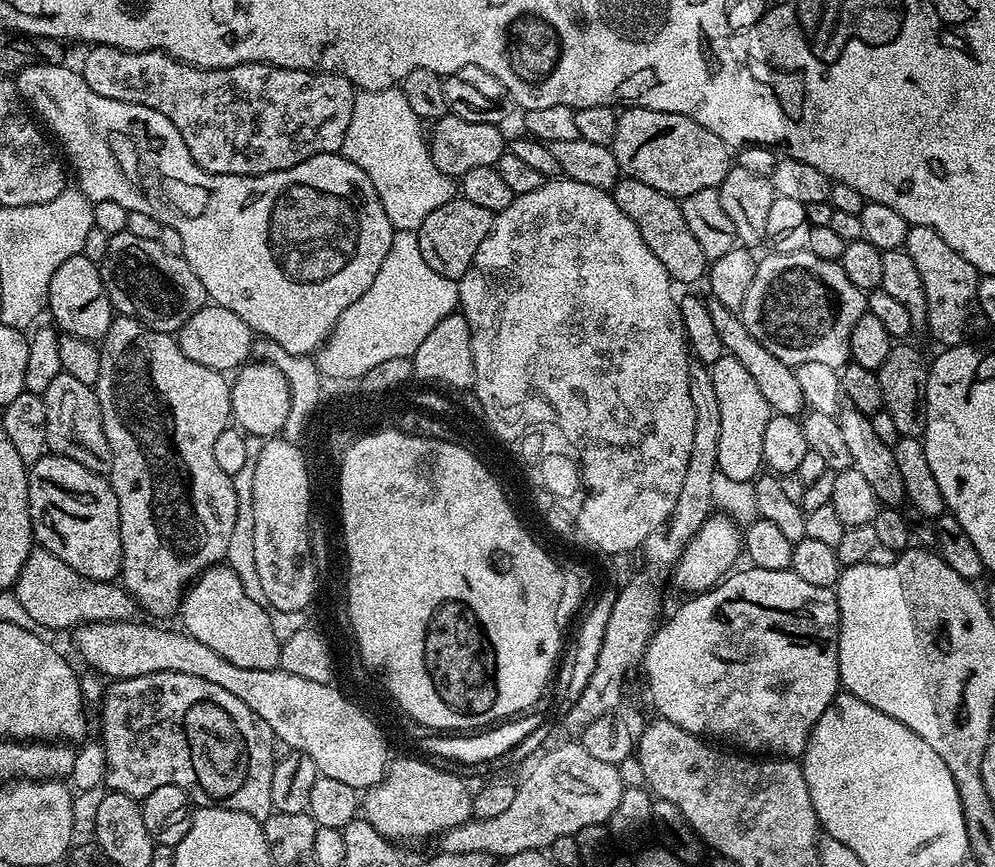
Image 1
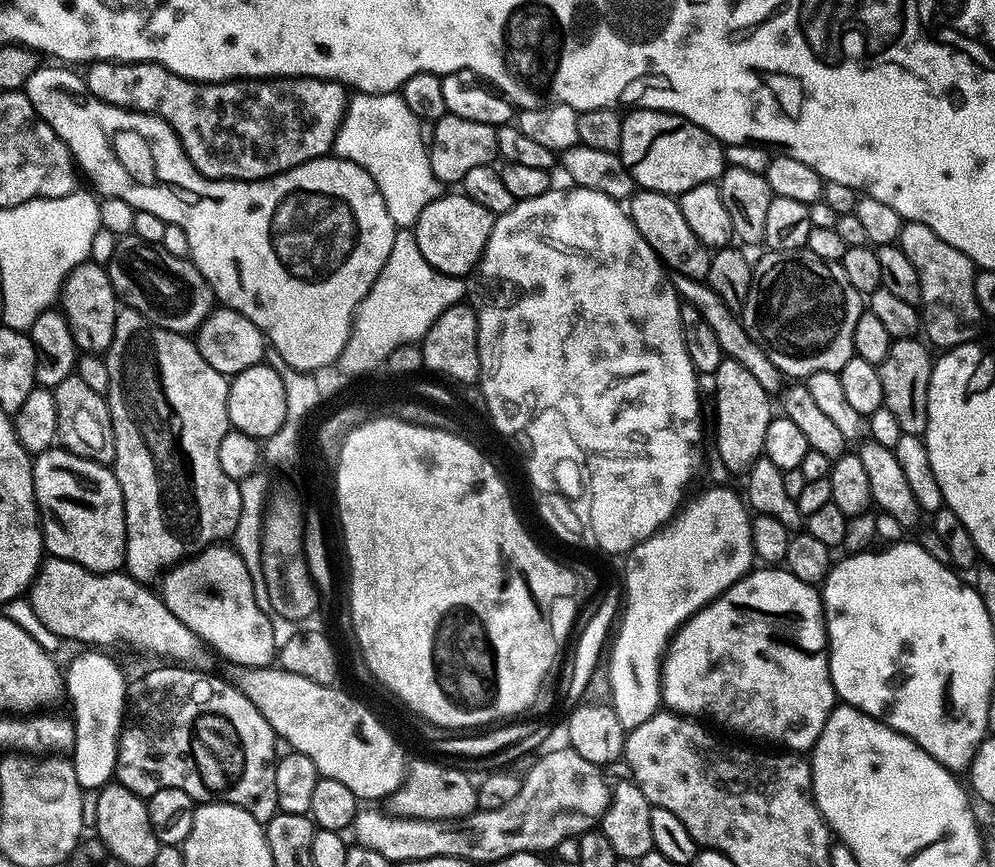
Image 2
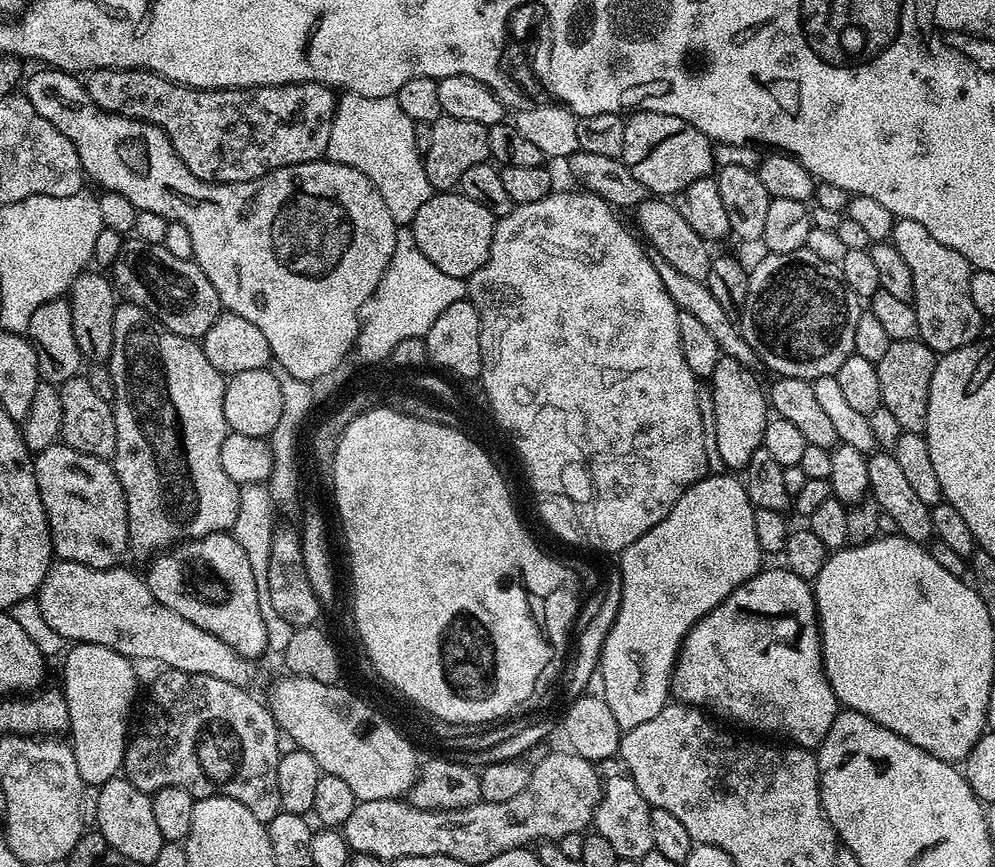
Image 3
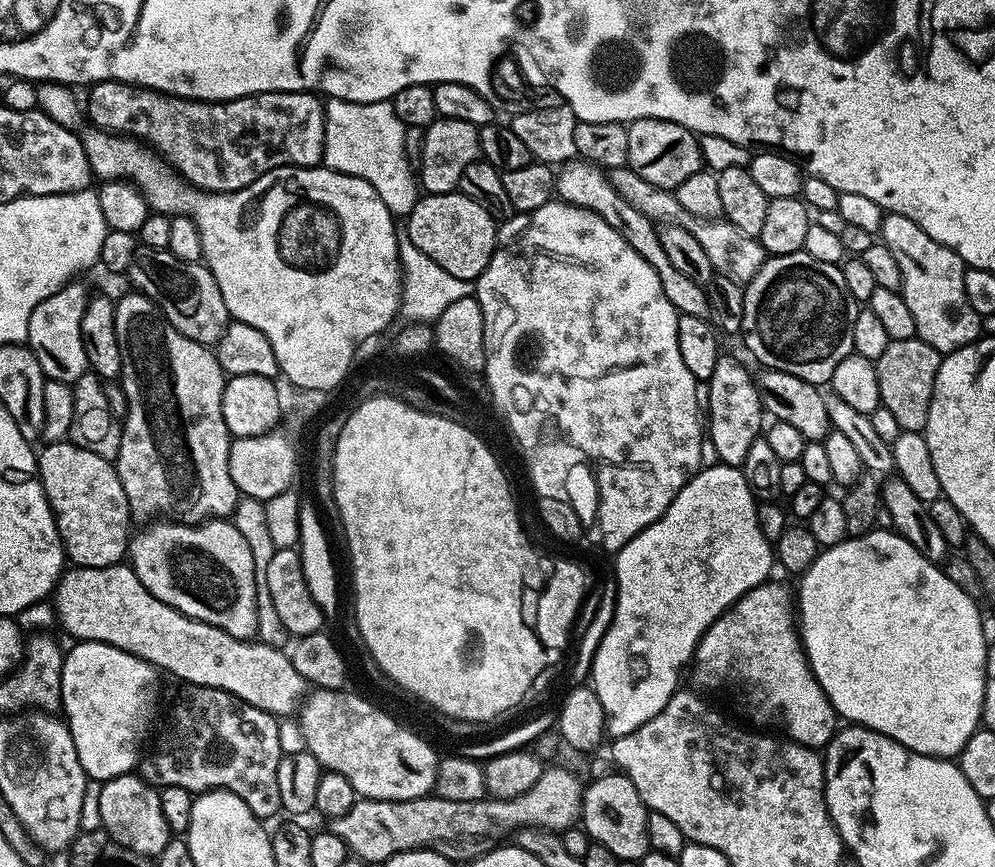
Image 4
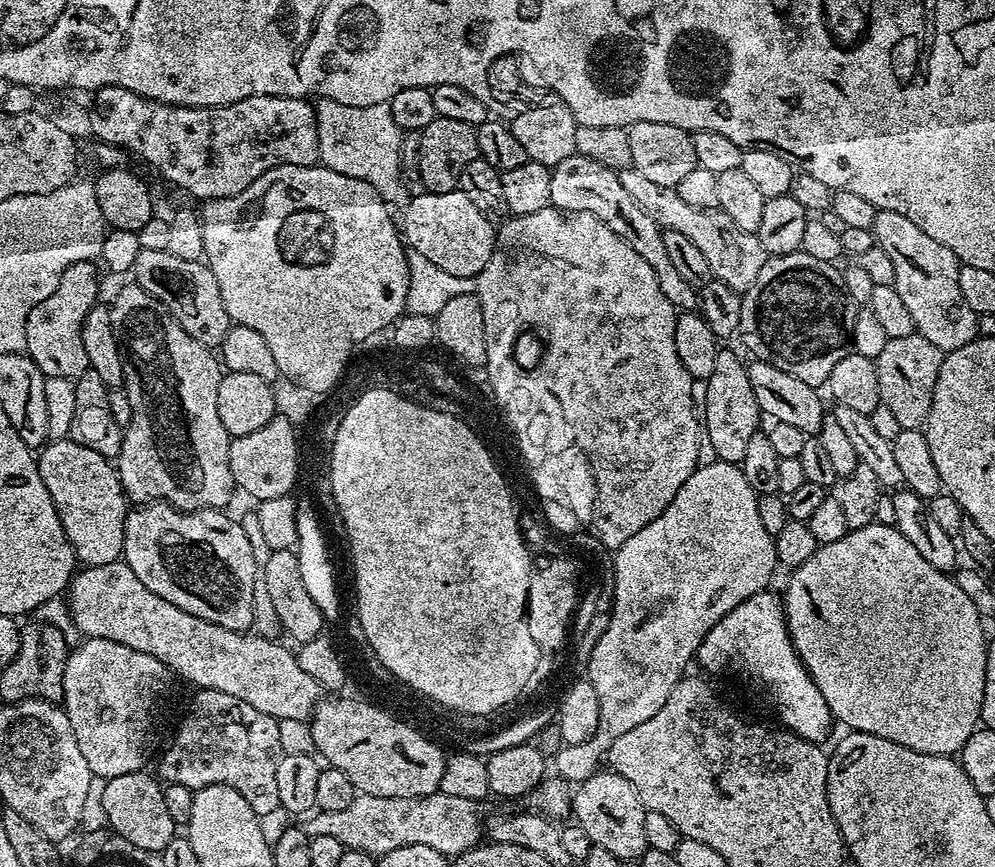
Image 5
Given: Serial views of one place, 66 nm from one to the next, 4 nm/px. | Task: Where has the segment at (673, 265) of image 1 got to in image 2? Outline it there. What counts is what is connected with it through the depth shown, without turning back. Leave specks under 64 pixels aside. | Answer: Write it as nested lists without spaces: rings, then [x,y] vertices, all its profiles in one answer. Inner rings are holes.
[[[636,190],[627,201],[626,211],[634,226],[638,226],[638,234],[646,238],[646,242],[669,273],[691,280],[707,281],[712,252],[705,244],[698,242],[694,230],[690,230],[686,218],[682,218],[677,197],[667,196],[661,192]]]

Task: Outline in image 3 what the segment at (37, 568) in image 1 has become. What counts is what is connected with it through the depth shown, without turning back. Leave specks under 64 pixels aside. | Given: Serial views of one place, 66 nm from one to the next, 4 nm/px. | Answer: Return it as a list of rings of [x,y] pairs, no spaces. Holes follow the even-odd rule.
[[[57,559],[40,583],[40,620],[59,634],[61,641],[101,644],[120,652],[133,662],[157,660],[173,672],[193,672],[222,678],[241,686],[251,685],[256,668],[251,659],[239,656],[214,634],[194,626],[182,614],[162,606],[158,598],[125,566],[91,568],[78,562]]]

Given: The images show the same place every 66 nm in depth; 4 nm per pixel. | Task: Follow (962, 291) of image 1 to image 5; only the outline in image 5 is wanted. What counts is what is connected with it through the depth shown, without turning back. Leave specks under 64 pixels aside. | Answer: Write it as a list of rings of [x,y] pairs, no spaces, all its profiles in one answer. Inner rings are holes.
[[[877,211],[872,234],[877,245],[890,254],[896,278],[894,287],[902,303],[910,309],[910,318],[914,318],[915,335],[926,338],[926,342],[934,342],[934,346],[945,354],[977,339],[977,314],[966,306],[966,298],[962,298],[962,289],[958,286],[961,263],[954,250],[930,238],[930,234],[914,226],[910,218],[893,212]]]

